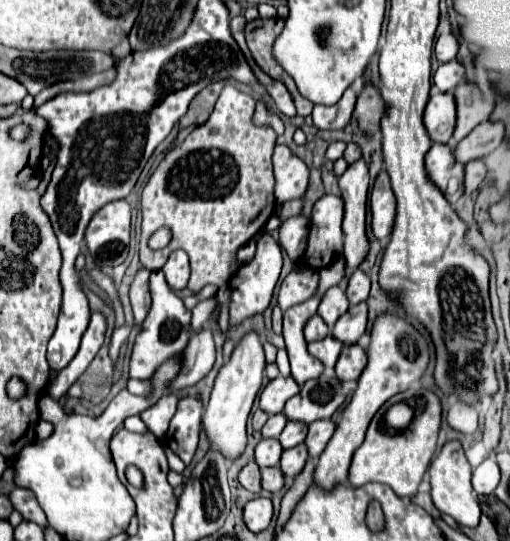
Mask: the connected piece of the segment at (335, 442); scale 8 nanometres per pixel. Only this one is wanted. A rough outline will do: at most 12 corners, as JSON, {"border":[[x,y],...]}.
{"border":[[376,319],[368,365],[318,459],[314,483],[346,481],[374,413],[428,367],[430,341]]}

